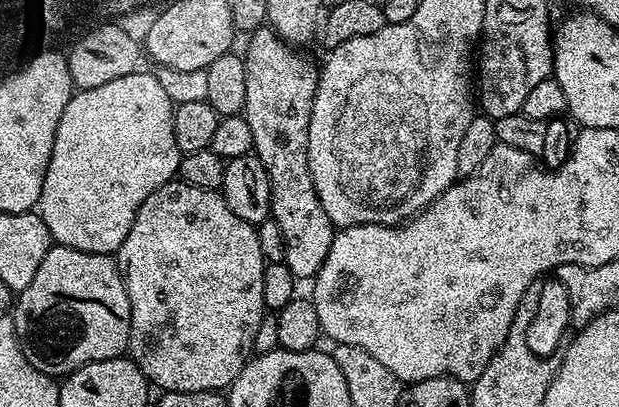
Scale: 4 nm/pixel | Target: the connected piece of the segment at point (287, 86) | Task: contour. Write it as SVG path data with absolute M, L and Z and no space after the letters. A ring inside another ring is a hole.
M261 27L247 38L248 50L243 50L242 56L244 59L244 66L248 74L246 75L246 103L244 104L243 116L246 123L250 123L250 132L254 135L254 143L252 148L254 156L256 156L262 163L262 167L266 167L266 175L270 183L270 203L272 208L270 210L271 220L278 223L278 227L282 227L282 239L284 240L284 265L290 267L297 279L315 278L317 271L322 267L322 263L326 259L326 255L330 255L330 243L334 236L334 226L330 218L326 215L326 211L322 211L322 203L318 199L318 191L314 191L314 179L310 175L310 159L308 158L308 128L310 127L310 115L312 114L312 104L314 103L314 95L318 87L318 79L320 78L320 70L317 62L307 61L304 57L299 57L297 50L288 42L279 37L271 27Z

